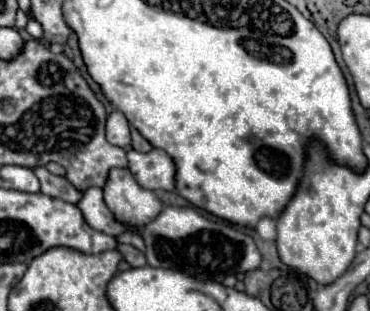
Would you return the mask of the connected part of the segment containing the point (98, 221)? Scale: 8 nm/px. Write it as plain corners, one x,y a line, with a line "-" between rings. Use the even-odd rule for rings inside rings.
99,187
87,189
77,207
81,209
87,223
97,231
103,231
107,235
121,235
121,231
131,231
129,225
117,221
115,215
107,209
107,205
103,203
103,191

